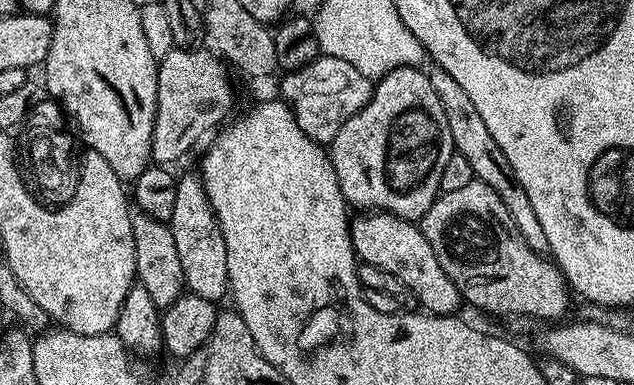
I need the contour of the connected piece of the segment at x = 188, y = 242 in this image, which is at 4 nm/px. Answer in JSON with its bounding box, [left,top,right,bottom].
[170,173,229,304]

